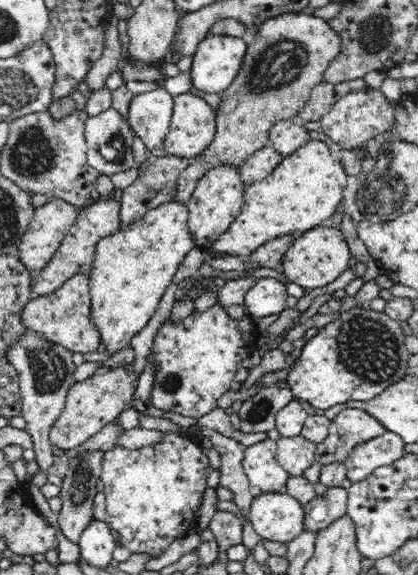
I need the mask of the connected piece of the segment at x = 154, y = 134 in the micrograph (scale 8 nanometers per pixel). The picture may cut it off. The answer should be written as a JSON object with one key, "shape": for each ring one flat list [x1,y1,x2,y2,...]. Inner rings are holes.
{"shape":[[164,88,153,90,153,92,137,94,131,100,127,122,133,134,142,140,144,148,151,150,161,146,170,129,173,108,172,97]]}

